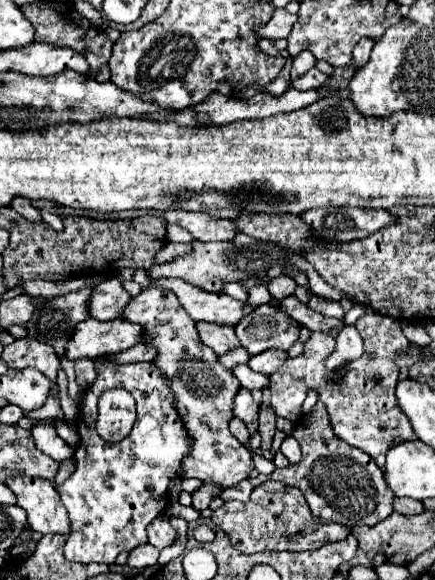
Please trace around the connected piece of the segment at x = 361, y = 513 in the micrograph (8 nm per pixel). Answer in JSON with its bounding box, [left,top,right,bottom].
[270,402,392,526]

